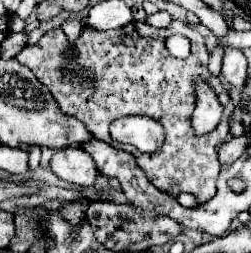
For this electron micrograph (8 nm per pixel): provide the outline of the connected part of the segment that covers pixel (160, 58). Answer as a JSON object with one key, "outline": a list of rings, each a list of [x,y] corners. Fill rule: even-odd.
{"outline":[[[173,21],[171,27],[167,29],[157,29],[151,27],[147,23],[129,23],[121,29],[115,31],[95,31],[91,27],[85,27],[83,33],[77,39],[77,59],[67,59],[63,53],[67,49],[67,37],[61,29],[51,29],[47,31],[35,45],[25,47],[19,55],[17,61],[25,67],[29,67],[33,71],[33,75],[51,91],[57,107],[65,113],[65,115],[73,115],[77,117],[81,123],[85,123],[85,127],[89,129],[89,133],[105,143],[113,143],[111,135],[109,135],[109,125],[113,119],[125,117],[125,115],[151,115],[157,121],[163,123],[165,127],[165,143],[161,147],[161,151],[157,153],[141,153],[135,147],[119,147],[125,149],[127,153],[131,153],[137,161],[137,165],[143,169],[143,173],[147,175],[147,179],[161,191],[165,191],[167,195],[179,195],[179,193],[191,193],[197,199],[197,205],[203,205],[205,201],[209,201],[215,195],[215,181],[219,175],[219,161],[217,161],[217,149],[219,145],[227,139],[229,135],[229,123],[227,117],[233,113],[233,103],[229,93],[225,93],[221,81],[217,77],[211,77],[211,73],[207,71],[207,61],[209,61],[209,53],[205,49],[205,39],[203,35],[199,35],[197,31],[193,31],[185,21]],[[175,33],[183,33],[185,37],[189,37],[191,41],[191,55],[187,59],[177,59],[173,57],[167,49],[165,49],[165,39],[175,35]],[[201,77],[203,81],[209,83],[209,87],[213,89],[213,93],[217,95],[219,103],[223,105],[223,117],[219,127],[215,127],[211,133],[203,135],[203,137],[191,137],[191,113],[195,109],[195,79]]]}

